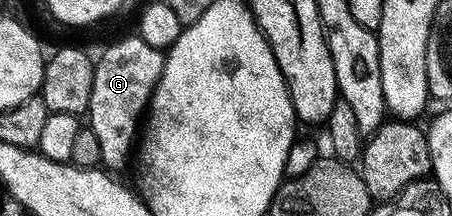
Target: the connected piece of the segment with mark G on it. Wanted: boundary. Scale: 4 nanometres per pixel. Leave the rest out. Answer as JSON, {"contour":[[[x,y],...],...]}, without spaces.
{"contour":[[[130,34],[123,40],[108,45],[103,50],[102,57],[97,57],[88,109],[88,127],[95,132],[96,139],[100,142],[101,163],[111,173],[118,174],[129,160],[131,163],[136,137],[140,132],[140,121],[147,111],[165,62],[163,49],[148,46],[148,42],[144,42],[137,34]]]}

